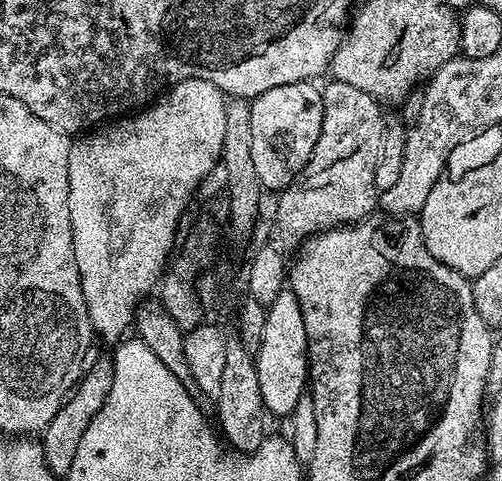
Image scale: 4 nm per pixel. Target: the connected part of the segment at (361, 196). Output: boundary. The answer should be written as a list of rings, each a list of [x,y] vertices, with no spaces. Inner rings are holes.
[[[330,81],[327,87],[321,88],[322,100],[324,101],[324,121],[320,125],[320,137],[316,141],[316,149],[308,161],[306,170],[294,180],[291,187],[285,187],[277,196],[278,208],[274,211],[274,219],[278,222],[278,231],[286,239],[301,241],[309,239],[311,235],[318,235],[322,231],[331,231],[334,227],[341,227],[348,223],[356,223],[359,219],[367,218],[376,207],[376,190],[374,191],[374,170],[378,167],[378,150],[382,147],[382,111],[383,104],[378,103],[368,93],[356,89],[356,85],[348,85],[337,81]]]

